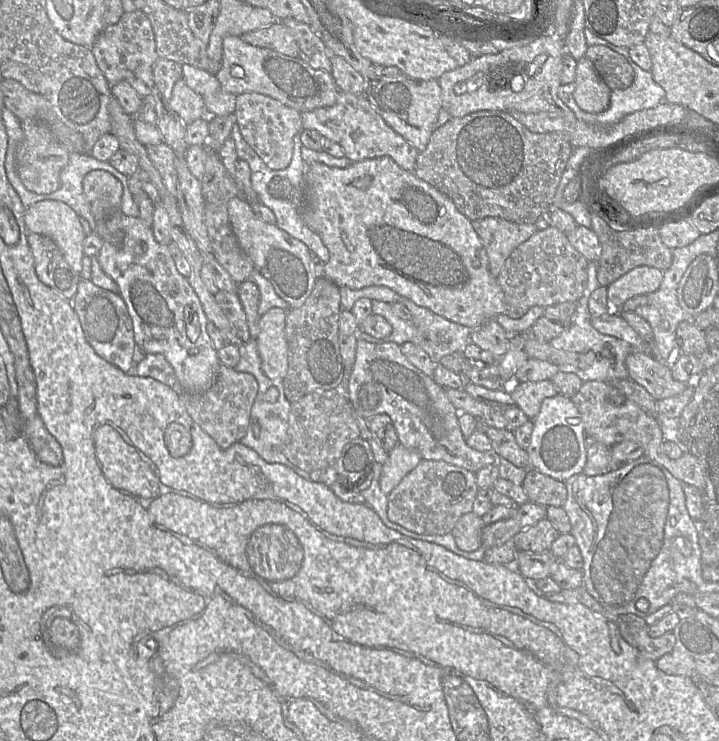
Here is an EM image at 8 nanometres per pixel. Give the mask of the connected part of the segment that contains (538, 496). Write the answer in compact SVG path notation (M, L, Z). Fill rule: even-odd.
M528 469L521 485L529 502L545 507L564 507L567 499L567 487L564 481L558 481L536 469Z

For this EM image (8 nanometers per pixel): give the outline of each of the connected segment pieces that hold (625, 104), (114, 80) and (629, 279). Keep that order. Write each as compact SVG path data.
M626 57L625 59L634 70L634 82L630 87L626 89L612 90L610 96L610 105L605 111L601 113L591 114L579 108L573 97L573 92L575 90L575 81L569 84L560 85L558 89L558 96L562 100L562 102L571 109L577 120L583 121L592 126L613 126L631 113L653 108L659 103L668 103L668 101L666 100L665 90L654 81L651 72L643 70L634 61L629 61Z
M138 9L124 12L116 24L106 25L91 47L91 51L110 86L126 81L142 98L149 98L153 94L154 64L159 57L152 25L144 12Z
M649 266L636 267L607 287L608 301L614 311L620 311L628 299L656 291L662 280L662 270Z

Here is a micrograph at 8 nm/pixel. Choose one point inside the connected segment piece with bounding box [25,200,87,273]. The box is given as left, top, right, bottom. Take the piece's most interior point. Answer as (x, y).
(55, 219)

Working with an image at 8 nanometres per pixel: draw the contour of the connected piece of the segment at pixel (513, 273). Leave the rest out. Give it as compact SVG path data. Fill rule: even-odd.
M551 226L536 231L510 253L497 277L505 296L505 314L519 319L534 306L545 308L563 302L576 302L587 285L587 265L588 260L570 244L562 231Z

